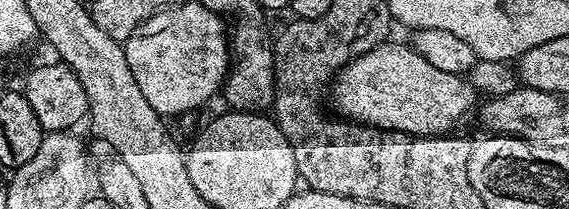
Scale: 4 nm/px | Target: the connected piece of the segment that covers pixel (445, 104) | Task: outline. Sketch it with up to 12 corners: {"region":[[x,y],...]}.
{"region":[[381,43],[336,76],[341,118],[442,137],[474,107],[463,76]]}

